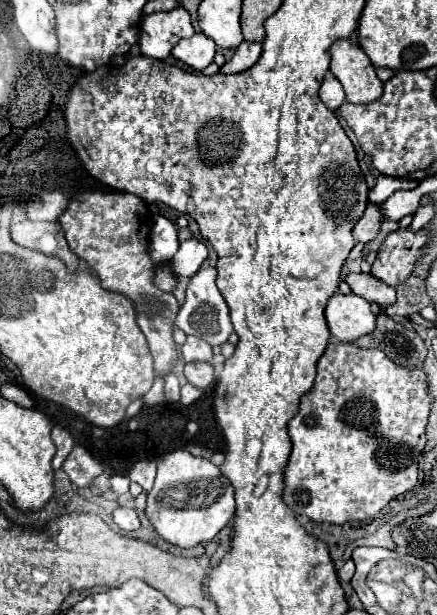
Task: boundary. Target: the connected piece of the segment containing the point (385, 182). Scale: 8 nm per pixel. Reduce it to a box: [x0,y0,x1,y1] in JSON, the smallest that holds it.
[368,175,418,203]

